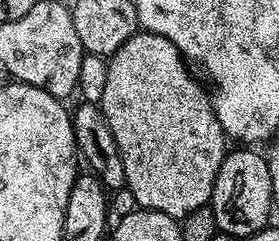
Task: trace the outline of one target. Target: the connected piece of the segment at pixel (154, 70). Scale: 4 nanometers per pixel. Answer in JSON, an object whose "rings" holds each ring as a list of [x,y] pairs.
{"rings":[[[140,31],[134,33],[125,43],[121,43],[121,47],[117,47],[117,51],[111,54],[107,66],[109,76],[105,78],[105,95],[101,95],[97,104],[103,110],[105,119],[109,123],[109,131],[113,131],[113,139],[119,148],[121,163],[125,163],[125,179],[127,180],[125,188],[133,191],[133,199],[137,199],[139,208],[161,211],[165,215],[181,219],[185,215],[189,215],[189,211],[197,211],[197,207],[208,204],[213,191],[213,183],[217,179],[217,171],[221,167],[223,158],[229,152],[229,138],[213,111],[211,98],[207,96],[206,88],[193,76],[192,70],[177,51],[177,47],[173,47],[173,43],[169,43],[169,39],[165,39],[161,35]]]}

